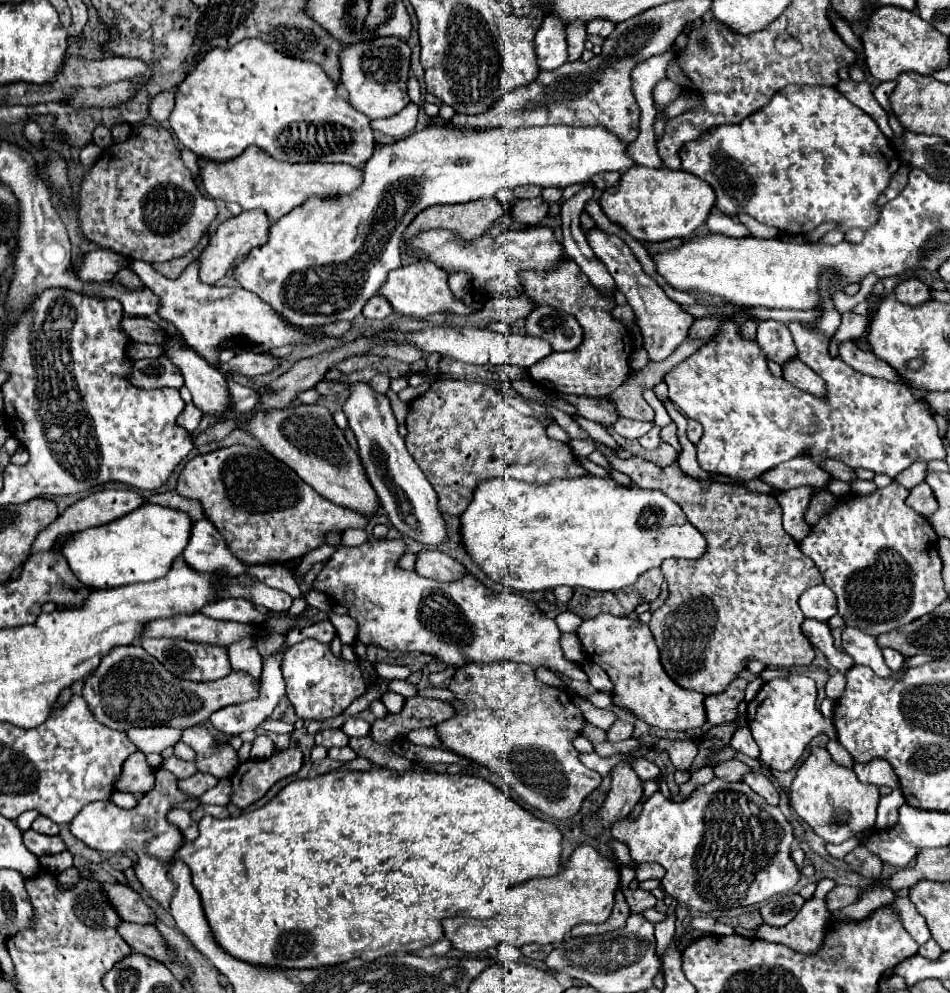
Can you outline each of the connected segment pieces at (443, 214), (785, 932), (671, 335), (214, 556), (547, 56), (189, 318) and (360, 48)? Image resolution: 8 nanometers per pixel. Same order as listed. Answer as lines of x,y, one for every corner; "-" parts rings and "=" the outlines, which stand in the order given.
496,197
484,201
470,201
468,205
434,205
424,209
414,217
402,235
402,241
410,241
416,233
428,229
448,229
456,233
462,241
474,241
490,229
490,225
500,219
506,209
=
822,879
812,899
804,903
804,907
798,911
798,915
788,925
780,929
760,925
756,931
756,937
770,941
770,943
782,943
800,953
816,953
816,949
820,949
824,943
826,928
830,923
830,913
825,898
826,893
834,885
836,883
830,879
=
592,229
586,239
588,239
592,251
596,253
596,257
612,273
612,277
616,281
616,287
626,295
628,303
632,305
634,315
636,315
636,325
640,327
642,345
648,353
648,359
650,361
666,359
688,337
688,329
690,329
694,317
684,313
678,303
674,303
672,299
666,297
666,293
658,287
658,283
642,271
642,267
640,267
638,259
634,257
634,253
630,251
630,247
618,235
604,233
602,229
=
208,519
192,523
190,539
182,557
202,573
218,571
222,577
236,577
246,571
246,565
240,565
240,561
234,561
232,553
228,553
228,545
224,545
224,539
=
546,17
536,33
536,59
541,70
552,71
563,65
568,58
566,29
556,17
=
132,261
130,267
158,297
158,317
170,321
182,333
184,341
212,365
218,363
218,347
232,337
248,337
264,351
282,347
286,343
302,345
312,339
302,331
294,331
286,319
280,317
270,305
264,305
256,293
248,293
242,287
212,287
194,279
194,265
186,267
178,279
166,279
144,261
=
376,37
372,41
342,45
340,69
350,105
370,119
396,115
410,103
406,95
406,81
410,77
410,47
402,37

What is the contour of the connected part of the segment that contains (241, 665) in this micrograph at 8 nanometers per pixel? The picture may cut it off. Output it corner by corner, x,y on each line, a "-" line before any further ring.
238,641
228,647
228,659
232,671
248,673
254,681
260,681
262,675
262,657
256,649
256,641

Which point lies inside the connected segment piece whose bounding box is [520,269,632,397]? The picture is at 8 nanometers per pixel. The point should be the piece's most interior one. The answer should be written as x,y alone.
600,364

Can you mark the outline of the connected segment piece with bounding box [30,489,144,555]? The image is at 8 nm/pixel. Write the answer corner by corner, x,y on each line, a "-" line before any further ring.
104,489
104,491
90,493
88,497
84,497
84,499
76,501
74,505
66,507
66,509
58,515
58,519
56,519
52,525
48,525
46,529
42,529
42,531
38,533
38,537
34,539
34,543
32,543
32,547
30,547
30,555
48,551
48,549
54,545
54,539
58,539
60,535
68,535
68,533
84,531
84,529
88,529
88,527
98,527
98,525
110,523
110,521
120,519
120,517
124,517
126,513
138,509
142,503
144,503
144,499
142,499
136,491
132,491
132,489

